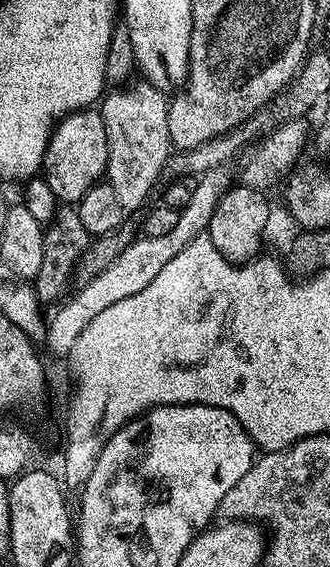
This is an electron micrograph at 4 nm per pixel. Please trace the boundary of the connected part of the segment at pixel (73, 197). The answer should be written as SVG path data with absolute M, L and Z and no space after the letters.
M99 109L75 110L67 114L56 123L52 137L48 139L48 147L44 153L44 165L42 176L50 184L50 192L54 192L57 203L75 204L90 192L95 182L101 181L108 173L108 137L106 136L106 124L102 120Z

